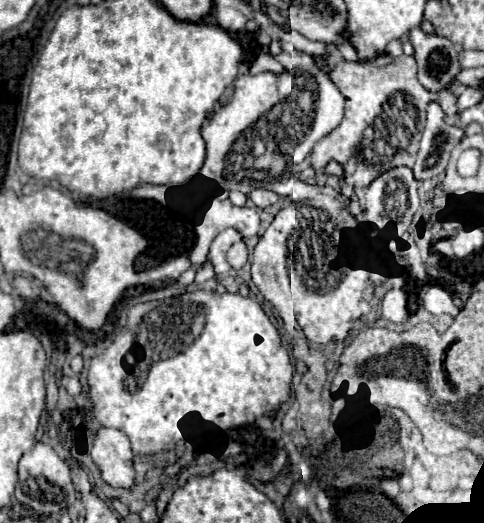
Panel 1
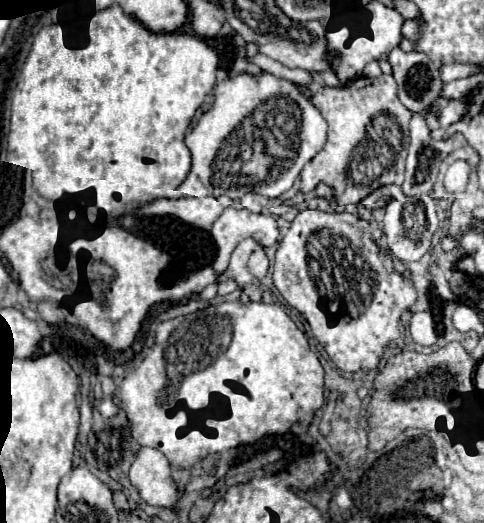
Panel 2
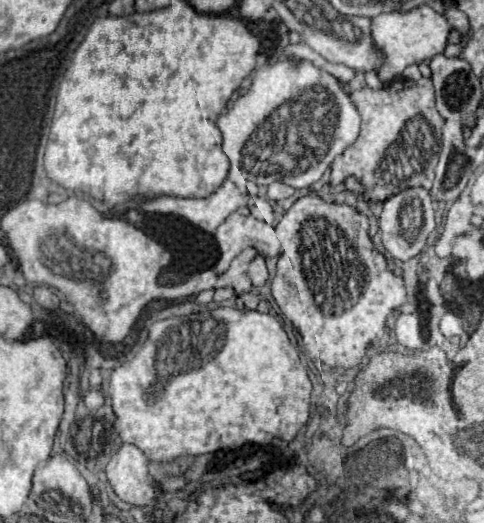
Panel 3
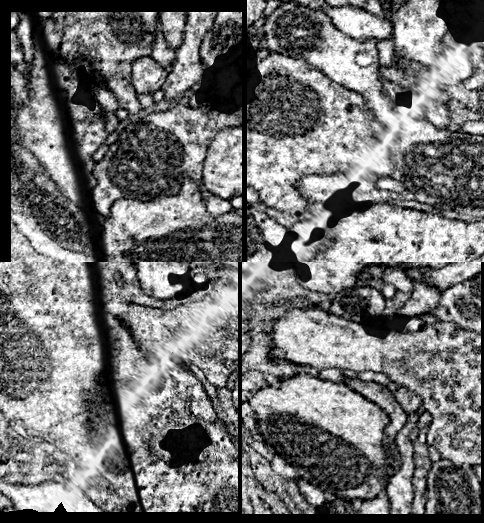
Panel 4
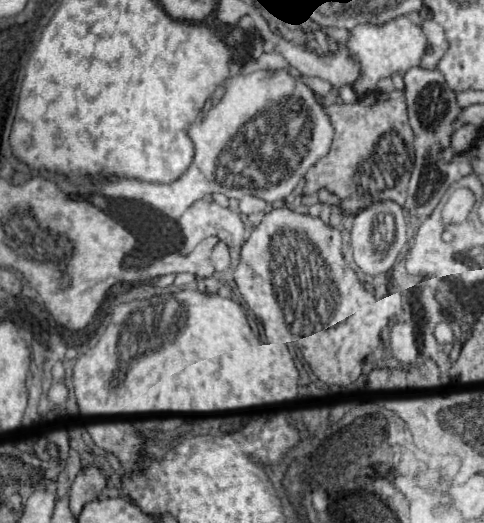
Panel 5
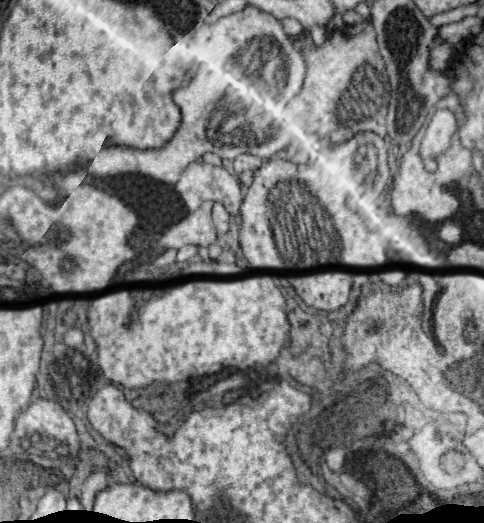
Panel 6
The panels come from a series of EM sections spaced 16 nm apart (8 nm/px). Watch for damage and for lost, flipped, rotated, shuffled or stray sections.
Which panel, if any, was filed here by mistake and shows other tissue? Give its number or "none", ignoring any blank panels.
4

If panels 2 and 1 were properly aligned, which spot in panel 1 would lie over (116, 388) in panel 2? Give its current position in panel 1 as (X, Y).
(85, 367)

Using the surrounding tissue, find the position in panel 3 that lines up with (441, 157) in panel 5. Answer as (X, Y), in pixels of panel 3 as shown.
(468, 141)

